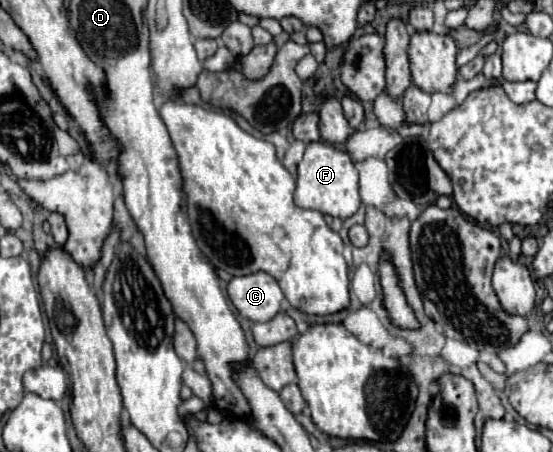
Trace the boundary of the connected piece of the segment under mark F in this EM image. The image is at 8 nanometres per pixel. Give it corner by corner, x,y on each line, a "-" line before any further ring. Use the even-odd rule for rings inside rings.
323,141
309,143
299,163
295,203
303,209
313,209
323,215
331,215
339,219
351,217
361,205
359,173
355,171
355,163
351,161
351,157
333,145
331,147
325,145

